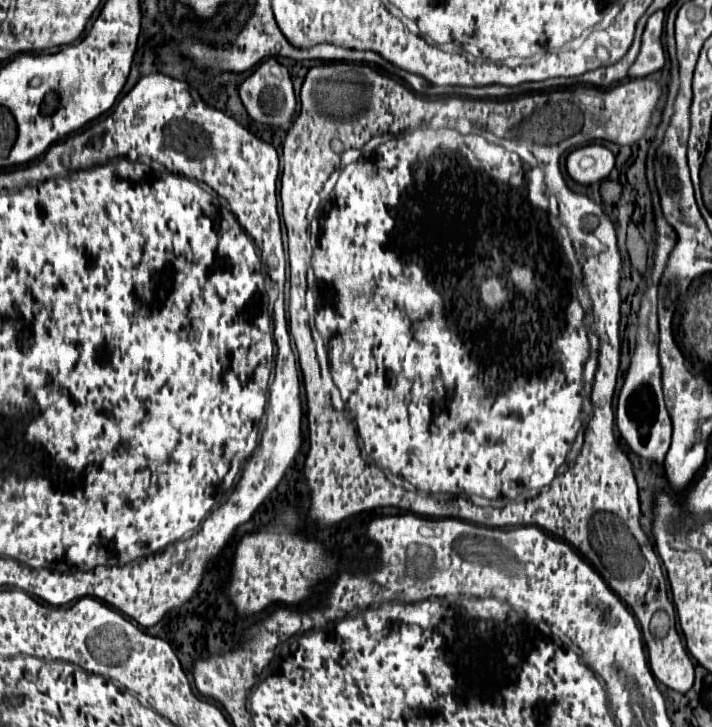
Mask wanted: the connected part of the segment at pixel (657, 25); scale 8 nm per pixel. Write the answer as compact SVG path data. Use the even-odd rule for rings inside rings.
M656 11L650 15L644 33L642 33L642 45L636 61L632 63L628 77L646 77L664 65L664 49L662 49L662 25L664 25L664 11Z

